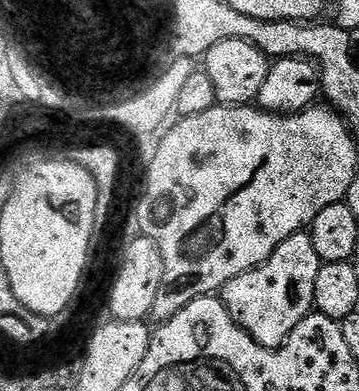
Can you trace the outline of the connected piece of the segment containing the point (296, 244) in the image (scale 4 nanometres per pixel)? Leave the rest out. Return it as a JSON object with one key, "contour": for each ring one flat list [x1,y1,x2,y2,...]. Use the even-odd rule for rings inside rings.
{"contour":[[309,234,293,235,274,250,268,261,225,283,220,292,221,301,230,316,257,343,265,347,282,347,296,325,315,310,316,273,320,273,322,264]]}

